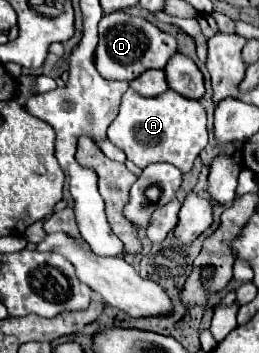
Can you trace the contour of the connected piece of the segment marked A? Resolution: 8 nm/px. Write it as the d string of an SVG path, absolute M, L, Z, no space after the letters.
M129 88L121 98L119 114L111 122L107 138L125 152L127 160L139 168L145 168L153 162L169 162L185 174L193 168L195 158L207 146L205 110L197 100L189 100L173 90L167 90L155 98L145 98Z

